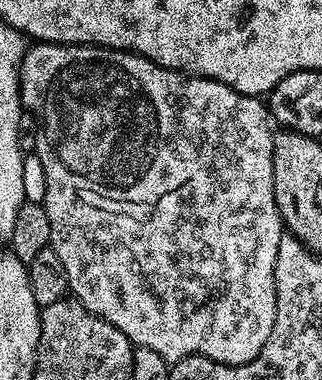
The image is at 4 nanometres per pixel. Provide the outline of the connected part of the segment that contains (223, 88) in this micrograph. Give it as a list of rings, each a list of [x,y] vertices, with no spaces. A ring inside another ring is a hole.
[[[43,42],[33,43],[20,63],[20,102],[31,115],[42,118],[42,138],[38,140],[34,152],[37,156],[43,157],[45,166],[46,194],[43,206],[50,218],[50,246],[54,254],[58,254],[62,267],[66,270],[68,290],[76,301],[86,306],[88,312],[118,326],[118,330],[122,330],[122,334],[126,334],[135,347],[158,350],[158,354],[162,354],[162,358],[169,362],[195,355],[205,356],[223,364],[245,364],[253,360],[262,350],[262,346],[266,346],[266,338],[270,338],[270,330],[274,330],[274,314],[276,313],[274,262],[278,258],[278,242],[282,235],[280,211],[274,202],[274,166],[272,165],[274,124],[270,119],[267,103],[259,96],[247,96],[234,90],[229,84],[211,80],[209,76],[197,76],[174,68],[163,68],[155,60],[149,60],[146,56],[127,50],[102,48],[94,44],[46,44]]]

